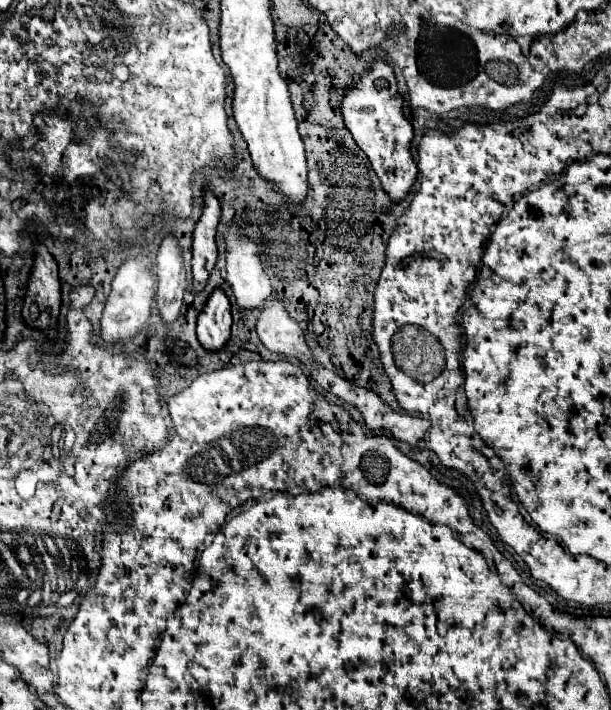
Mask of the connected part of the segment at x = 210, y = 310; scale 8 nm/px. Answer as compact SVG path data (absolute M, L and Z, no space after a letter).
M214 288L198 316L198 340L206 350L220 350L230 338L230 300L222 288Z

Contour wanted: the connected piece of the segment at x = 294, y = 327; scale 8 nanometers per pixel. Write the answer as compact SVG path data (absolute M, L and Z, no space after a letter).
M276 294L266 298L258 316L256 332L260 336L260 342L270 352L294 356L304 366L316 366L316 360L304 340L300 324L294 318L290 318L288 310L284 308L284 302Z

